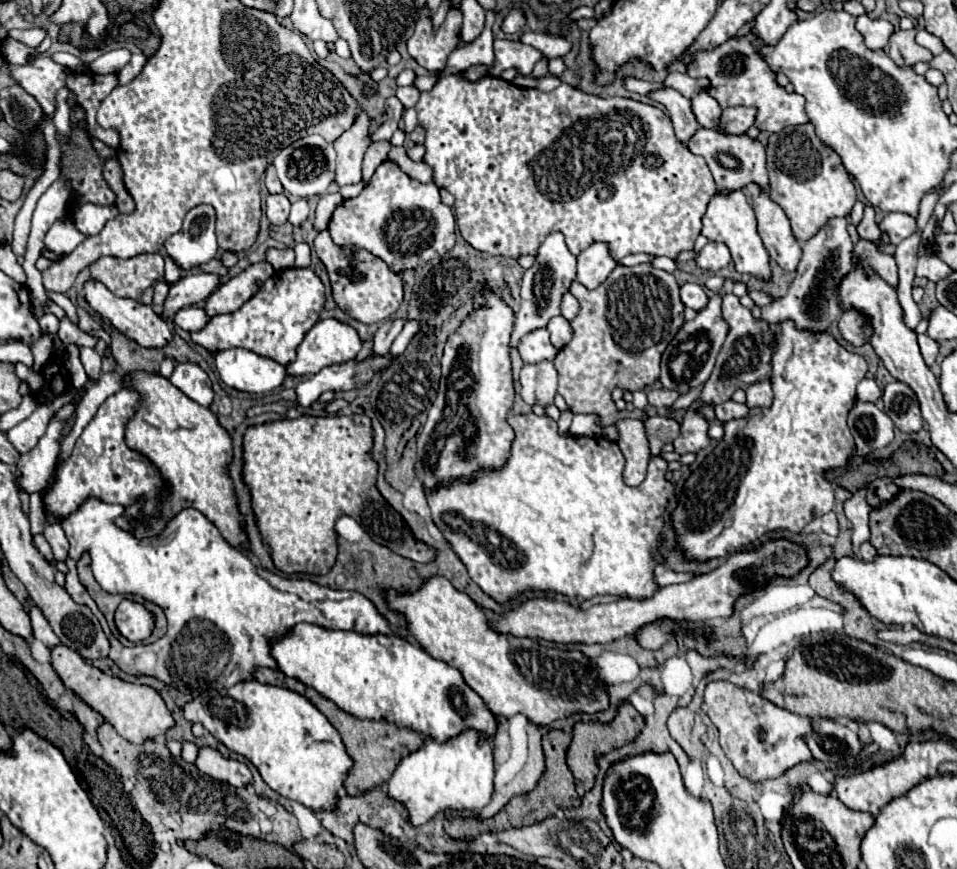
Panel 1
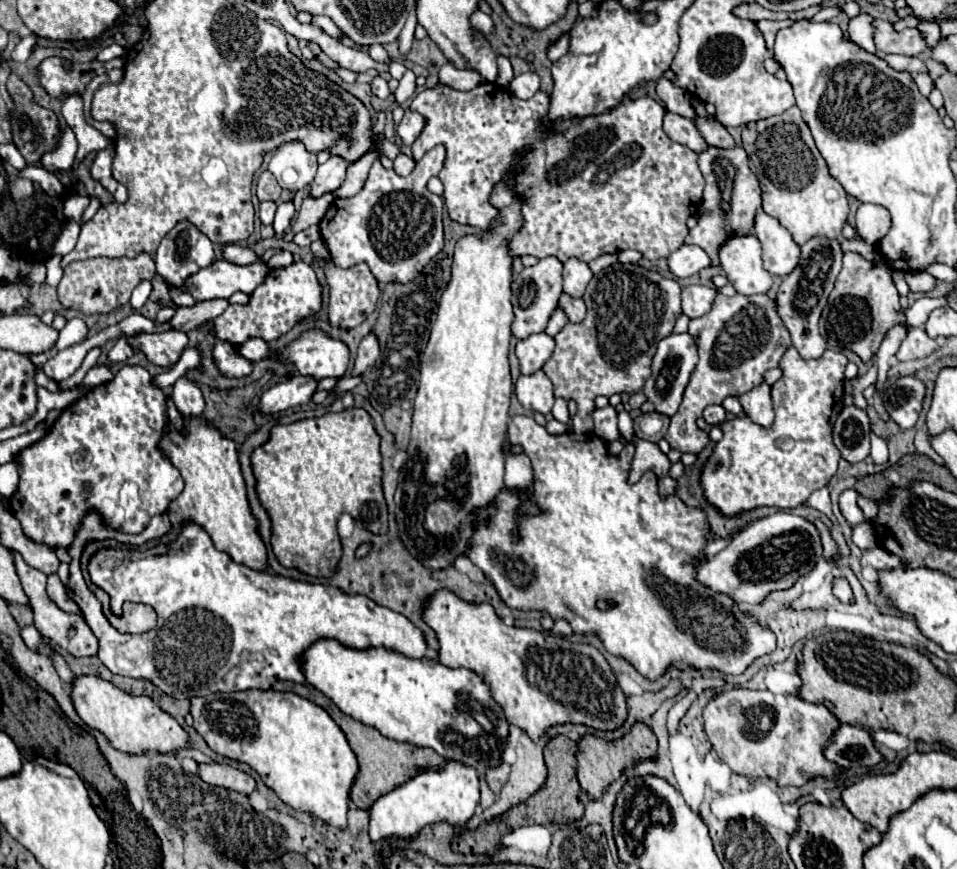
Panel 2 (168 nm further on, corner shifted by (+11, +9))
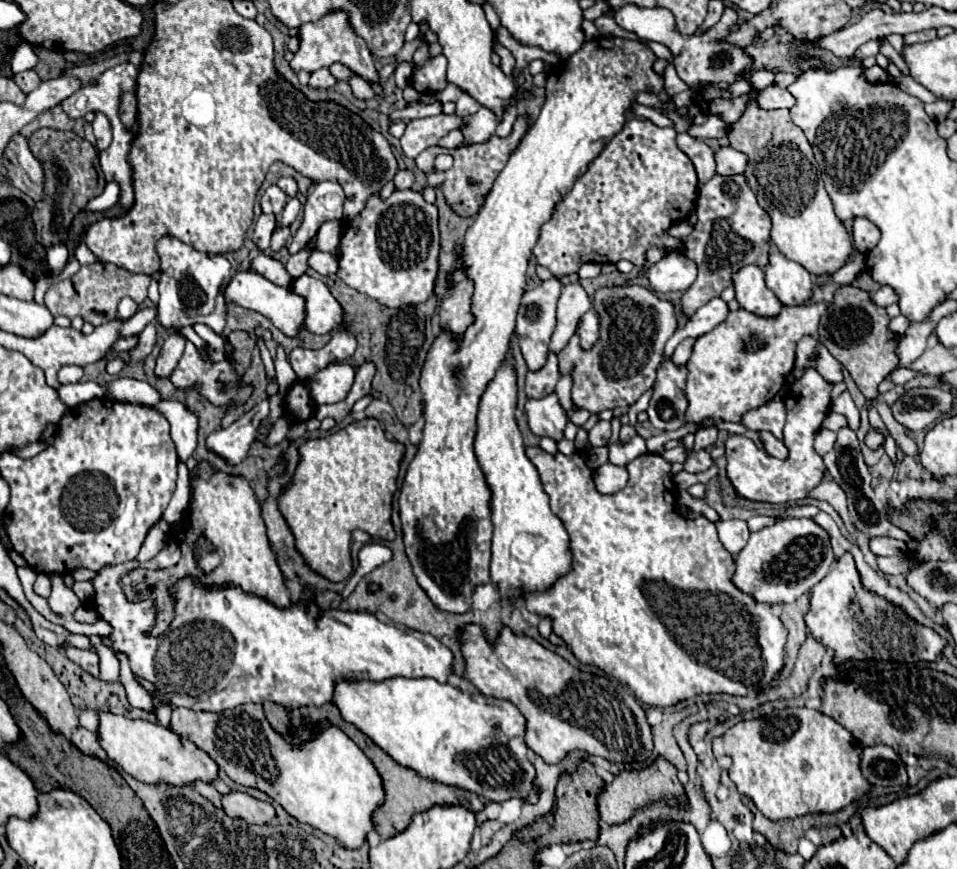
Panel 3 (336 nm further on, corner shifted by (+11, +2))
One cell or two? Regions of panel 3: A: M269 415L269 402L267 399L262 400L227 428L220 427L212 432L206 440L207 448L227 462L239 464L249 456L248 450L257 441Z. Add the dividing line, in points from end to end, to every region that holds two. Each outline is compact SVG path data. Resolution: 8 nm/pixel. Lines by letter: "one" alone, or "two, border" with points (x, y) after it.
A: one

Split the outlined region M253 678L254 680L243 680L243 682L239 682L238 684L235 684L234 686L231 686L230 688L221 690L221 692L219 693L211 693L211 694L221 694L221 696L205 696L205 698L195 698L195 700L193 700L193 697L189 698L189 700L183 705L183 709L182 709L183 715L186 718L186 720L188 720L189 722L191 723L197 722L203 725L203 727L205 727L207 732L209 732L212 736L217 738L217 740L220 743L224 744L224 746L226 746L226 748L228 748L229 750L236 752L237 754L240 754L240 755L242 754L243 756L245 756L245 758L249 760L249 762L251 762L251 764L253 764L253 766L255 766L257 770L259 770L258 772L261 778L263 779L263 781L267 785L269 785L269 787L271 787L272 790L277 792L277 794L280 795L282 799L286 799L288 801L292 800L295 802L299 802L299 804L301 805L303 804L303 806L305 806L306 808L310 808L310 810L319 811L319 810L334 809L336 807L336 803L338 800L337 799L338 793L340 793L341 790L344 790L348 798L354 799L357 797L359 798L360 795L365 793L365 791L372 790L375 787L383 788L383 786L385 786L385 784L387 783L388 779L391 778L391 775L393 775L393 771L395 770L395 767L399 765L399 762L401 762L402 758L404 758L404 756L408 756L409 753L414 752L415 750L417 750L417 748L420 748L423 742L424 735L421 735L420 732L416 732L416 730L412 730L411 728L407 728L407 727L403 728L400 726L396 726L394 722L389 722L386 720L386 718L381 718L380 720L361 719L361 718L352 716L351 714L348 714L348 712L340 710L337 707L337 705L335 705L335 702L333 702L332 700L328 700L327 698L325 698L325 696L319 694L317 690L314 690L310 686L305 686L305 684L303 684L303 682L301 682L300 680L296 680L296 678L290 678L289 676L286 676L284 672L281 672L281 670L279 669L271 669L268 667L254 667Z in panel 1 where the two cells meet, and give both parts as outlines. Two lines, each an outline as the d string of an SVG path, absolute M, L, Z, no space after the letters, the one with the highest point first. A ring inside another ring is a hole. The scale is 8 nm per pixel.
M254 667L253 678L262 682L262 684L287 688L287 690L297 692L309 699L339 732L347 754L353 759L353 765L343 781L343 790L348 798L359 798L365 791L372 790L375 787L383 788L402 758L420 748L423 742L424 735L421 735L420 732L411 728L396 726L394 722L389 722L386 718L380 720L361 719L340 710L335 702L328 700L310 686L305 686L300 680L286 676L279 669Z
M255 679L211 694L221 696L189 698L182 709L186 720L200 723L226 748L245 756L282 799L299 802L313 811L336 807L353 759L347 754L339 732L309 699Z

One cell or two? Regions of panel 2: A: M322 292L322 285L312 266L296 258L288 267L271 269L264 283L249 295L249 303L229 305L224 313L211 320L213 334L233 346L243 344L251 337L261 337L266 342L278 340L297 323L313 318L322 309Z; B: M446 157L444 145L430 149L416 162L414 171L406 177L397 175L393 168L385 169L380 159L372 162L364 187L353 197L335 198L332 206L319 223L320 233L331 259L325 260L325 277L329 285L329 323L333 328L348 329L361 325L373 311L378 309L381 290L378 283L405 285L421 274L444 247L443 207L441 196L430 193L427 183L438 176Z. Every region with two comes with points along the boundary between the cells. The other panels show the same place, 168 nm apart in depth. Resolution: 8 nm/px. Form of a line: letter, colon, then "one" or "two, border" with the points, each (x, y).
A: one
B: two, border (329, 259), (342, 268), (363, 262), (378, 282)

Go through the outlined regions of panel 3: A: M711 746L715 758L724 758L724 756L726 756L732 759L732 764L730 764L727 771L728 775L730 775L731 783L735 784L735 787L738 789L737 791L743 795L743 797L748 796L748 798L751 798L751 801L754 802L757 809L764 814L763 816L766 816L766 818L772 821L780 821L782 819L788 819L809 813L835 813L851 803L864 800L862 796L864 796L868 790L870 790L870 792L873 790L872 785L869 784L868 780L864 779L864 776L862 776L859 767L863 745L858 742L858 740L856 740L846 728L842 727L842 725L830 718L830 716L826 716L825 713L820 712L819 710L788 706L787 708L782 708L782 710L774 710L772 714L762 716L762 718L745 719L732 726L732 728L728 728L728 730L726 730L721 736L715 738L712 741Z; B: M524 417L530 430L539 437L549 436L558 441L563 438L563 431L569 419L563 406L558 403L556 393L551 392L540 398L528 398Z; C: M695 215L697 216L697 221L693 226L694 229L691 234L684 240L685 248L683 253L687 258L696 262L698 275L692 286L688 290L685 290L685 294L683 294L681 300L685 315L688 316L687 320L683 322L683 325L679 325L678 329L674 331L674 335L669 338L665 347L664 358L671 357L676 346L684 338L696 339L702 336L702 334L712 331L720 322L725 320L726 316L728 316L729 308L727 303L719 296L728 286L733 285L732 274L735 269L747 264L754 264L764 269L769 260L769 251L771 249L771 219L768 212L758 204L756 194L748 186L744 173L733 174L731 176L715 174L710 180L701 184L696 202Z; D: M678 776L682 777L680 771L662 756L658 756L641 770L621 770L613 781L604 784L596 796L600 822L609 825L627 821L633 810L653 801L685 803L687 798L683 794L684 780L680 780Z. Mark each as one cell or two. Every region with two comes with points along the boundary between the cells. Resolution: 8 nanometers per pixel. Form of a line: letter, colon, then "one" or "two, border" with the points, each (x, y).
A: one
B: one
C: two, border (718, 297), (712, 297), (688, 316)
D: one

